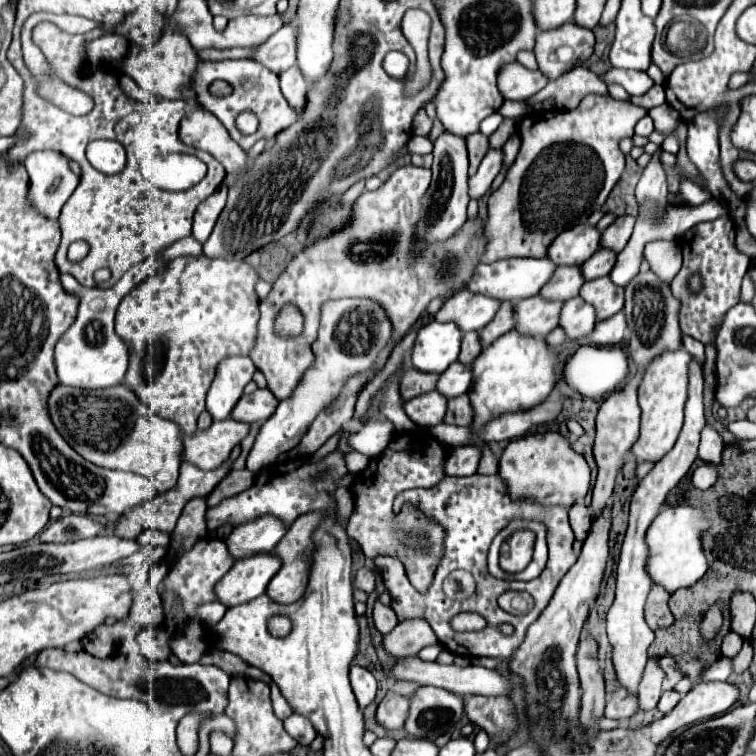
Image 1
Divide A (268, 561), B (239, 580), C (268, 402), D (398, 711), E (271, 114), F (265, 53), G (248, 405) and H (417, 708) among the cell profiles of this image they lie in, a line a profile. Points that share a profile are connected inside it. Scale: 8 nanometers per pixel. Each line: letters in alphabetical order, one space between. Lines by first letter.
A B
C G
D
E
F
H

